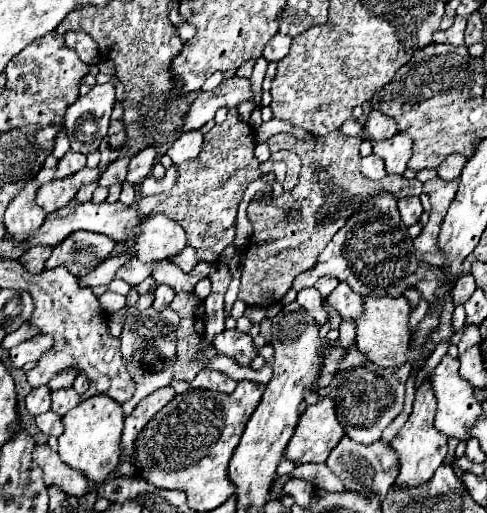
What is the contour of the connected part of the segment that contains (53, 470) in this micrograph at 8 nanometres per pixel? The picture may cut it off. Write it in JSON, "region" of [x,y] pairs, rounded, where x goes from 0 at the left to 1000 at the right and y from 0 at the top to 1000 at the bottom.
{"region":[[[74,865],[66,897],[86,912],[94,947],[119,947],[148,967],[172,967],[181,959],[181,936],[168,920],[127,904],[119,881],[103,877],[99,865]]]}

